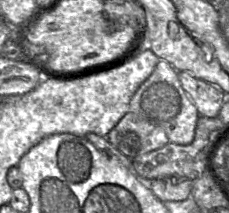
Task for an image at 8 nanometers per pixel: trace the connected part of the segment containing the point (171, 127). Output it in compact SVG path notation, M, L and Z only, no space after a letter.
M159 60L152 74L135 92L130 101L130 111L163 128L169 142L179 145L188 145L193 141L200 117L195 104L180 84L178 71L165 60Z

